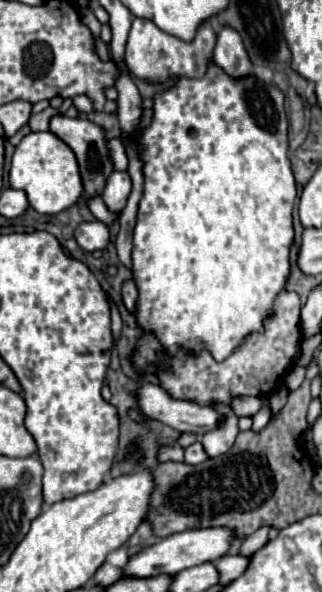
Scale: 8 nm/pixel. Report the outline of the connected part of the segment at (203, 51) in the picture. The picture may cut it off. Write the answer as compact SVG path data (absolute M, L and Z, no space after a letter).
M135 17L131 23L127 49L125 49L125 65L127 69L139 77L149 81L165 81L167 77L187 75L187 77L203 77L207 63L211 61L211 53L215 47L215 31L207 21L203 21L193 37L193 41L177 39L165 31L161 31L153 21Z

